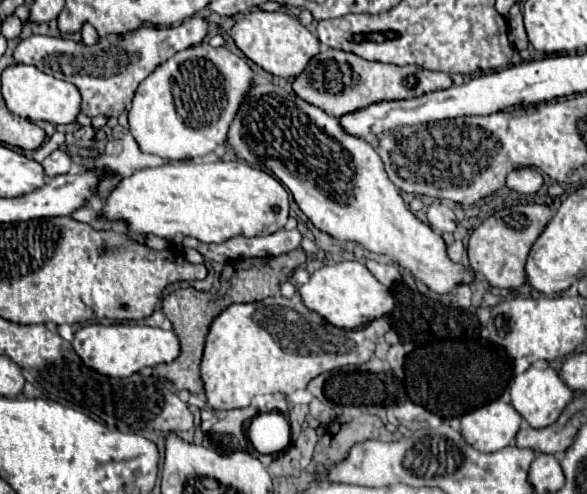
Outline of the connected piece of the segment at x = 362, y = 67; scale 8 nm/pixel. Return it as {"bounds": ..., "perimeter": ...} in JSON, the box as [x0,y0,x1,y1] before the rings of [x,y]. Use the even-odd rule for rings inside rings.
{"bounds":[293,49,453,117],"perimeter":[[[327,49],[315,55],[315,59],[311,59],[305,71],[293,81],[293,91],[303,101],[315,107],[321,107],[325,113],[343,117],[347,113],[365,109],[373,103],[413,99],[425,93],[447,89],[451,85],[453,81],[447,73],[425,71],[415,65],[399,67],[399,65],[387,65],[387,63],[377,63],[377,61],[365,61],[353,53],[345,53],[339,49]]]}

